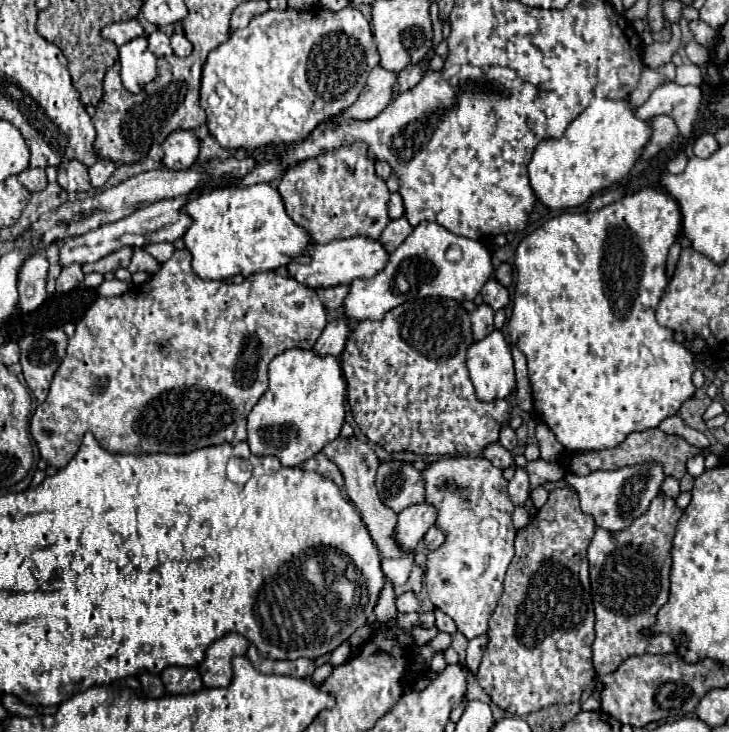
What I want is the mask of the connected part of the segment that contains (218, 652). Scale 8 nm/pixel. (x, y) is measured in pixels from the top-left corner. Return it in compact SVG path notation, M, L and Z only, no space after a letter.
M227 634L227 636L215 640L207 648L205 660L199 664L203 684L207 688L229 686L229 682L233 678L231 658L239 656L239 654L245 654L247 646L249 646L249 642L241 634Z

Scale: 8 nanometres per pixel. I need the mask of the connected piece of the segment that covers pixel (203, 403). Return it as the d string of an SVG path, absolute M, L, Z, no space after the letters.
M175 250L173 256L161 264L161 270L153 274L149 280L145 280L141 286L133 286L131 290L127 290L121 296L115 298L105 298L99 296L91 308L87 310L87 314L81 318L81 322L77 324L77 330L73 334L73 338L69 340L67 346L67 356L63 358L61 366L57 368L53 380L51 380L51 388L49 388L49 398L37 406L33 418L31 418L31 436L37 442L37 448L41 452L41 458L61 470L67 466L67 462L73 458L73 454L77 452L77 448L81 446L83 434L91 432L97 442L111 454L185 454L185 452L193 452L205 446L217 446L217 444L237 444L247 440L247 432L245 432L245 422L247 422L247 414L251 412L251 408L257 404L257 400L263 396L263 392L267 390L267 366L269 362L291 348L311 348L317 338L321 336L327 318L325 318L325 308L321 306L317 292L301 282L297 282L291 276L281 276L277 272L263 272L263 274L253 274L251 278L243 280L241 284L235 282L227 282L227 280L201 280L193 268L191 268L191 254L189 250Z

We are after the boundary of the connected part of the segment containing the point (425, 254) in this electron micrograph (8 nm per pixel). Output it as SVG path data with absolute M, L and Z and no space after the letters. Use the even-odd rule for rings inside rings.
M421 222L411 236L391 254L387 266L373 278L353 280L349 292L343 300L343 310L351 320L381 320L389 310L407 302L409 298L441 296L453 300L473 300L481 286L489 280L493 272L489 250L477 242L463 236L455 236L437 222ZM451 244L459 244L463 250L463 260L449 262L445 250Z

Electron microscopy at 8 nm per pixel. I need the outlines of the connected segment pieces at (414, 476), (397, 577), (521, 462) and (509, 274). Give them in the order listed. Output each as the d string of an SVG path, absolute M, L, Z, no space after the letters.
M381 462L375 486L379 490L381 502L395 514L425 500L425 482L421 482L421 472L407 462Z
M409 552L401 558L391 558L391 560L383 560L381 562L381 568L383 568L383 574L391 580L391 582L407 582L409 574L411 574L411 568L413 568L413 560L415 560L415 554Z
M525 456L515 458L517 466L525 468L529 474L529 492L537 486L544 485L547 482L559 481L564 478L566 472L557 463L549 463L539 458L539 460L525 460Z
M502 263L497 270L495 270L495 278L503 284L503 286L509 286L513 282L513 270L508 263Z

